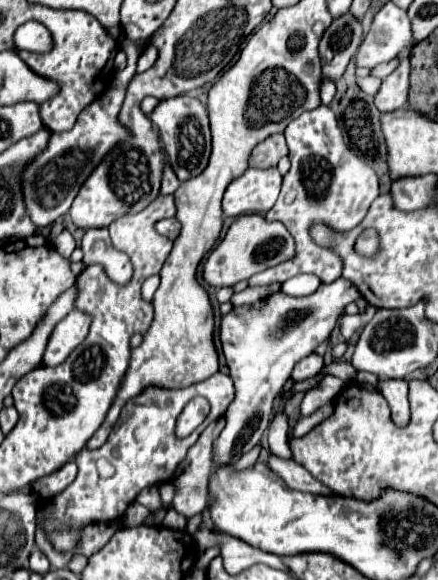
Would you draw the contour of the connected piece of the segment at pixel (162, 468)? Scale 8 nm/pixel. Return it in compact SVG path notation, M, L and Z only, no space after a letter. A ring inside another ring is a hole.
M216 372L204 382L196 382L188 388L156 388L148 386L144 392L140 392L136 398L126 402L122 408L122 414L112 428L108 440L98 450L80 450L74 456L74 462L78 466L78 474L70 486L66 486L60 494L56 494L52 500L42 502L36 512L36 524L44 530L48 536L48 542L58 552L76 552L80 544L80 534L84 526L96 524L96 522L116 522L122 520L126 508L134 502L136 494L142 488L158 486L172 480L172 472L176 472L176 464L184 460L188 454L188 448L198 440L202 430L220 418L228 404L234 400L234 384L228 374ZM196 396L204 396L210 402L210 414L206 420L184 440L178 440L174 436L174 424L180 416L182 408ZM106 460L112 468L112 476L102 476L98 470L98 464Z

